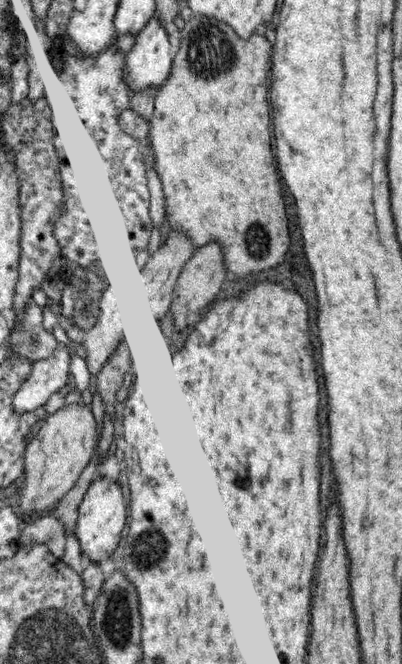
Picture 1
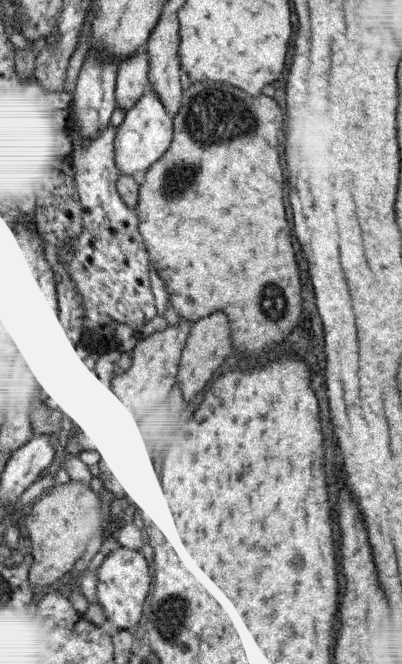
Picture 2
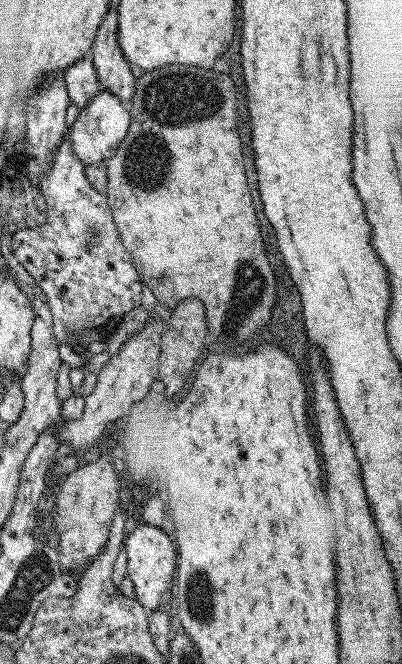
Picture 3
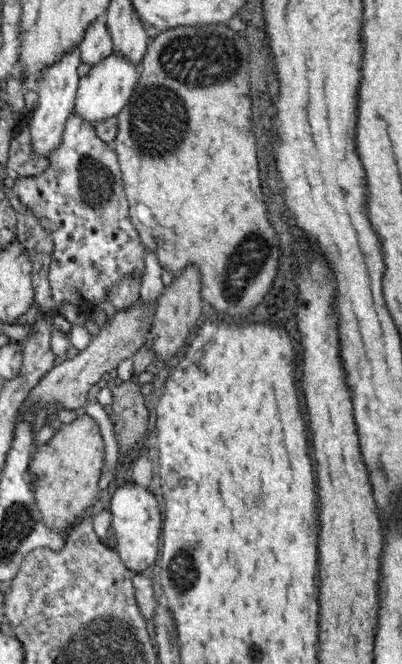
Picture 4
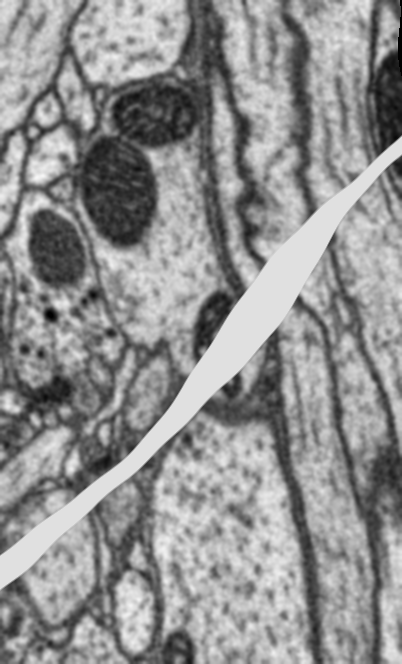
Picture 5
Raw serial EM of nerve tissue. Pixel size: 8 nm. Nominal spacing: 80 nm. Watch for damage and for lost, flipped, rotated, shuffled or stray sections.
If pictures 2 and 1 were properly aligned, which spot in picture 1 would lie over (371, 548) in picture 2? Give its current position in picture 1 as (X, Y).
(349, 498)

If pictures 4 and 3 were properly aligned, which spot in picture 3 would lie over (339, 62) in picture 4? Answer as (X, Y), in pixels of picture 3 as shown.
(325, 99)

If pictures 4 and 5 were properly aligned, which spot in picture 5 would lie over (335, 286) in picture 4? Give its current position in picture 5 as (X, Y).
(321, 353)

